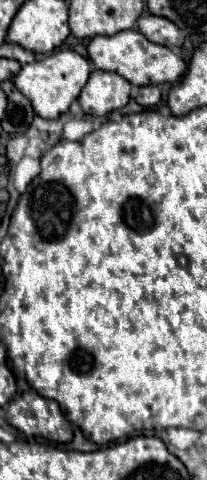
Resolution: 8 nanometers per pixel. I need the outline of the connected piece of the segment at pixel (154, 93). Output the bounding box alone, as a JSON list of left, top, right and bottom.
[132,84,160,106]

